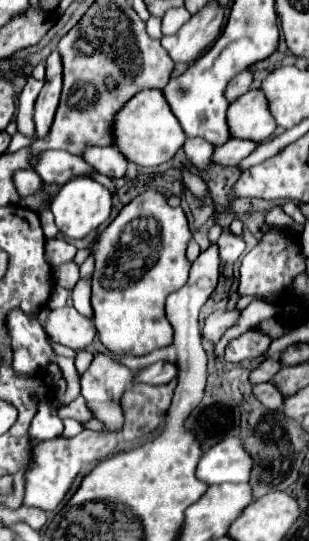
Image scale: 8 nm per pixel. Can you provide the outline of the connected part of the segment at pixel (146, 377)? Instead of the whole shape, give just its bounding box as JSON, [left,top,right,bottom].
[135,362,179,384]

